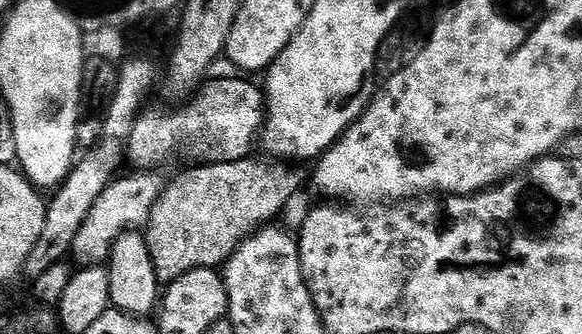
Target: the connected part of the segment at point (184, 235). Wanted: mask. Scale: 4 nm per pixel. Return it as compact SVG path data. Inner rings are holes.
M279 160L251 161L195 164L160 189L145 227L145 237L161 284L197 268L222 267L244 240L283 214L289 196L304 189L302 176L291 167L294 165Z

